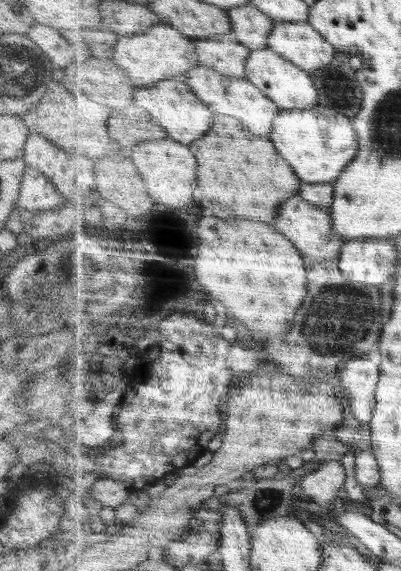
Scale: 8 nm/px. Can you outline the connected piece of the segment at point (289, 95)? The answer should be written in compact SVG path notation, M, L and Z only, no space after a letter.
M271 47L254 49L250 61L247 63L247 79L263 90L269 98L274 99L282 109L315 109L321 103L314 76Z

